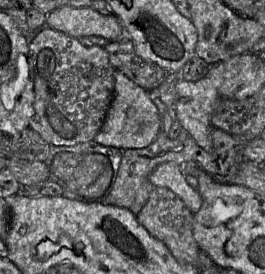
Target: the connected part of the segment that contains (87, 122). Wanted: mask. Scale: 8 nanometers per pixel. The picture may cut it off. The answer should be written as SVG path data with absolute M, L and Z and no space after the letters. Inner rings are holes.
M45 26L29 42L28 60L35 96L30 128L50 145L73 146L94 141L105 121L114 94L116 69L111 65L105 49L84 45L78 38Z

